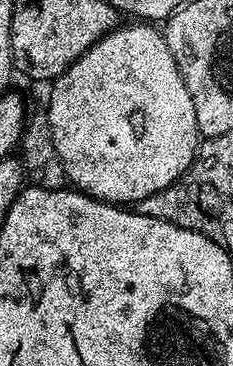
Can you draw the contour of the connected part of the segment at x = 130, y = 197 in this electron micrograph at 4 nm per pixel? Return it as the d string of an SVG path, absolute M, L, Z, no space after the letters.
M128 22L108 32L82 58L51 81L48 121L54 150L62 162L67 183L105 204L132 206L158 190L166 190L192 165L202 137L194 118L194 102L186 82L166 46L163 31L148 22Z

